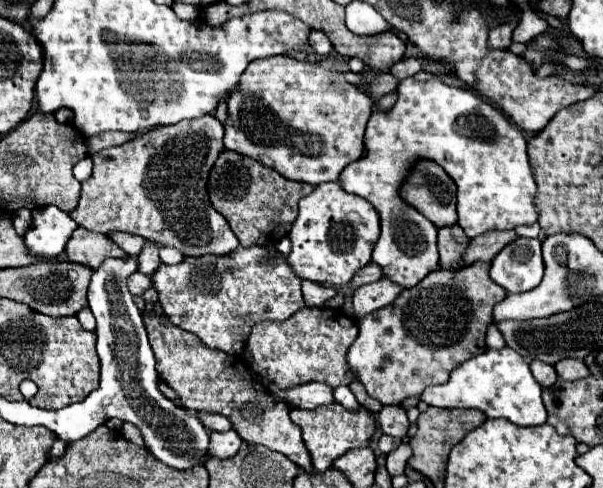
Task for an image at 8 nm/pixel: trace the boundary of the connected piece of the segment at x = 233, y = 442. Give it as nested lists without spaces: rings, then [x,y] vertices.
[[[229,429],[229,431],[225,431],[225,433],[215,433],[215,431],[211,431],[209,437],[211,437],[209,453],[211,453],[213,457],[219,457],[219,459],[233,457],[233,455],[239,451],[241,443],[243,443],[243,439],[241,439],[233,429]]]

